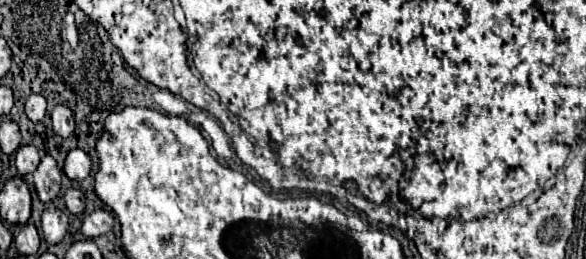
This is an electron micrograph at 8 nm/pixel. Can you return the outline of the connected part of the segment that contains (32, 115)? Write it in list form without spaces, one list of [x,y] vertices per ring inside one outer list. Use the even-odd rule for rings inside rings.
[[[30,94],[24,108],[26,108],[26,116],[32,122],[40,122],[46,114],[46,98],[42,94]]]

